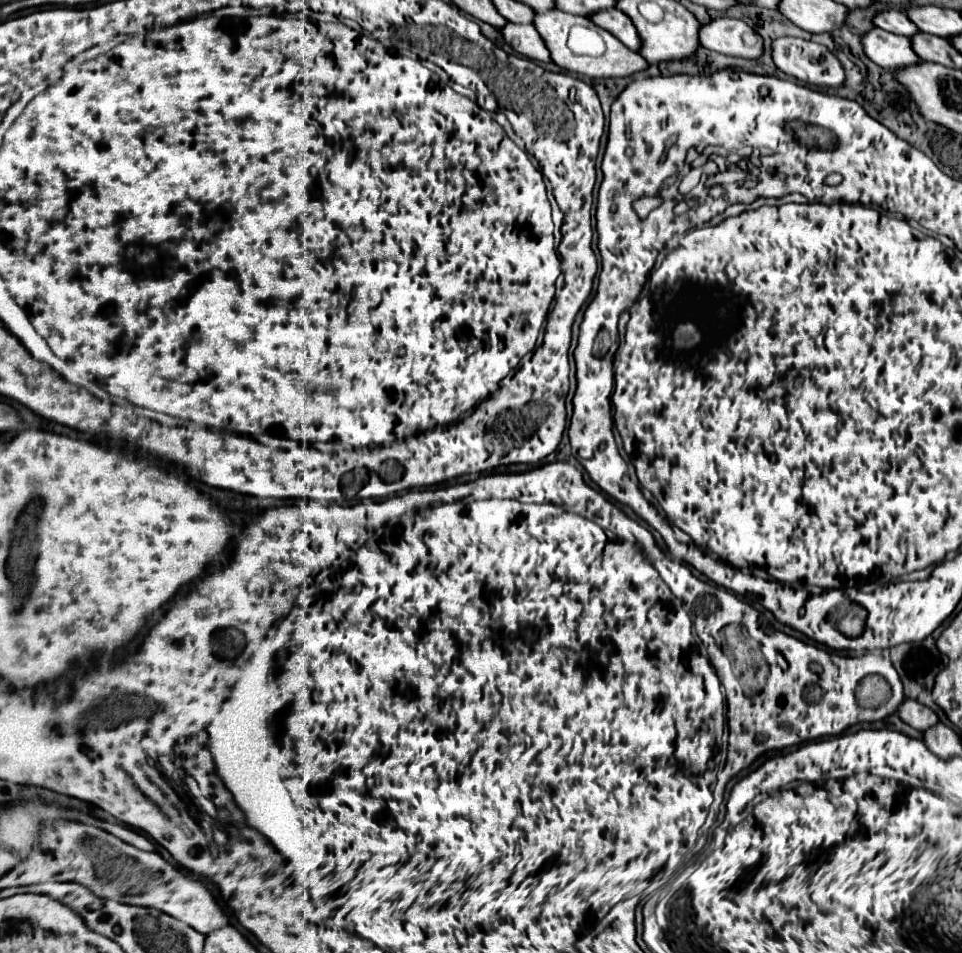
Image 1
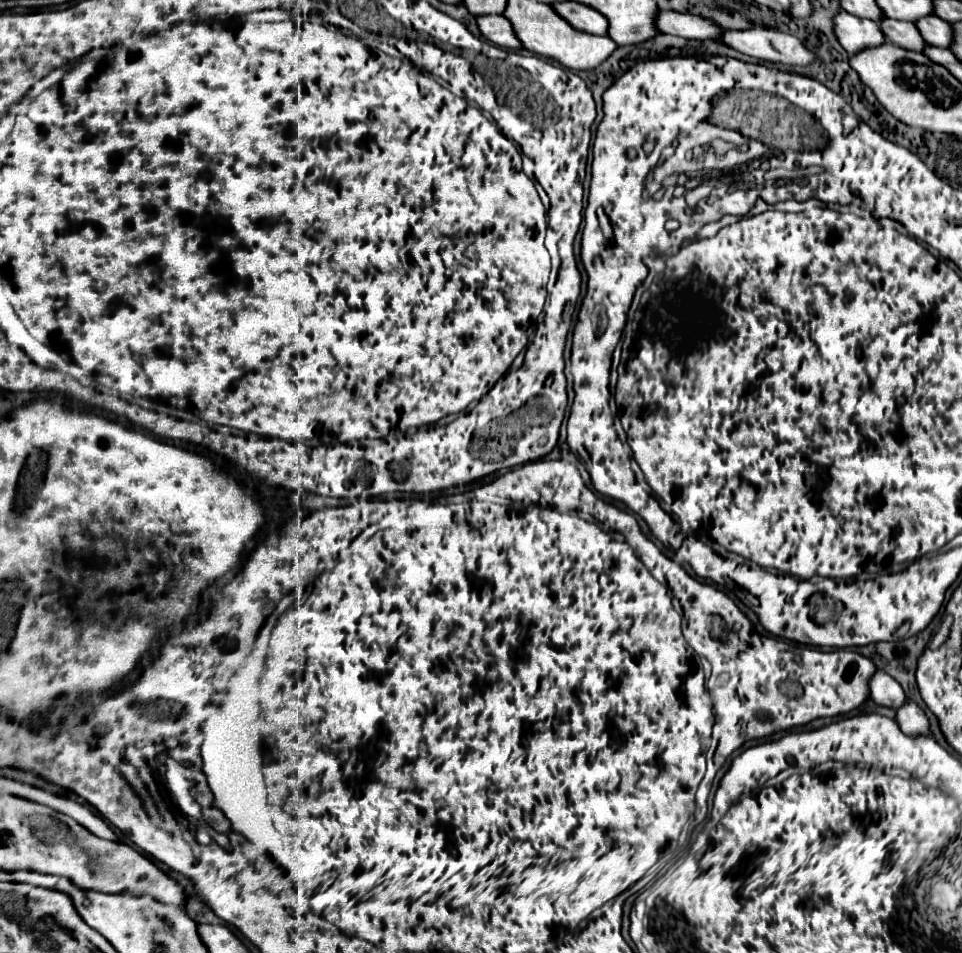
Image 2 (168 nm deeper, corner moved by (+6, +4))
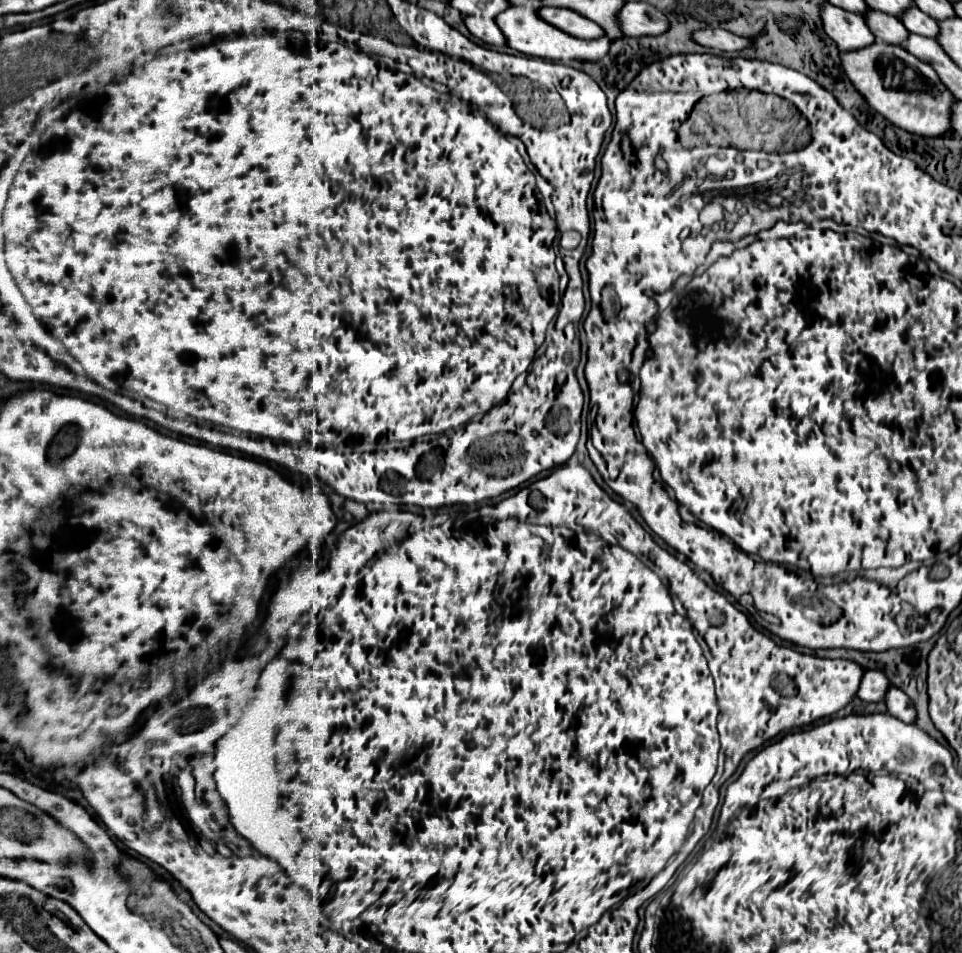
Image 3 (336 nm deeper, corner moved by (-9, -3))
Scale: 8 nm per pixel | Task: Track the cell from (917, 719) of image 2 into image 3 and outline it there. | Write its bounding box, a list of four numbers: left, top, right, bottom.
[885,686,915,724]

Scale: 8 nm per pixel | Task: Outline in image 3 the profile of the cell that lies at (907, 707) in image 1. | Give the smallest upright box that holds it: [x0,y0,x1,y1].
[857,670,889,702]

